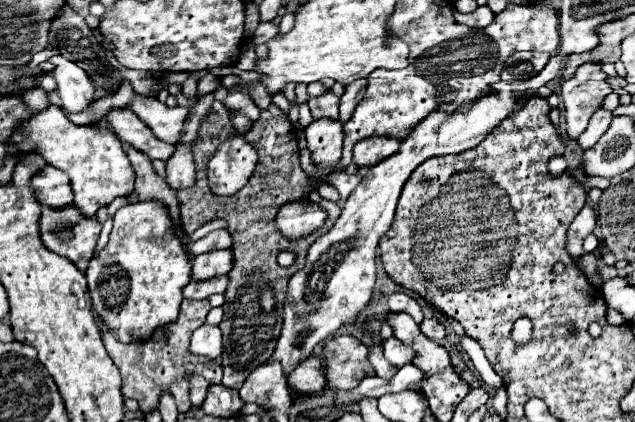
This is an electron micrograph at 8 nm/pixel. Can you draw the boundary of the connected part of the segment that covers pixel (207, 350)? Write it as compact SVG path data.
M208 324L194 330L190 338L190 354L218 358L222 354L222 334L220 328L212 328Z

